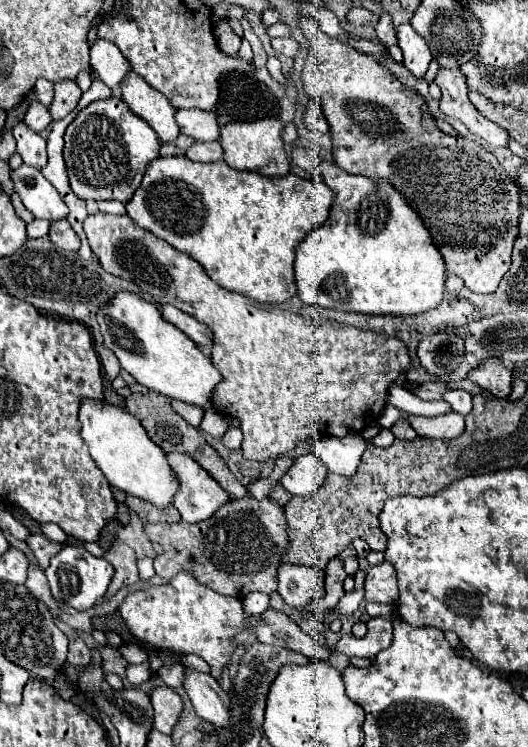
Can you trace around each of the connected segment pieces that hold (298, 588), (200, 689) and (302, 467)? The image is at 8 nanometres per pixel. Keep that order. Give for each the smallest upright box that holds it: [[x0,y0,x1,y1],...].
[[278,564,324,608],[184,668,230,730],[280,452,326,496]]

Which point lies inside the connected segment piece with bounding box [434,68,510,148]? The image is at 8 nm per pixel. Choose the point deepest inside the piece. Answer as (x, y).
(455, 102)

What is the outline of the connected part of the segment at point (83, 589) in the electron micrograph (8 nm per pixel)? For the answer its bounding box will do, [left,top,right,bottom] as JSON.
[44,546,114,610]

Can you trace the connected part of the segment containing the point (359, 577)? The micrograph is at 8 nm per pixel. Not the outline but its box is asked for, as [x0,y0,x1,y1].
[324,570,365,618]

